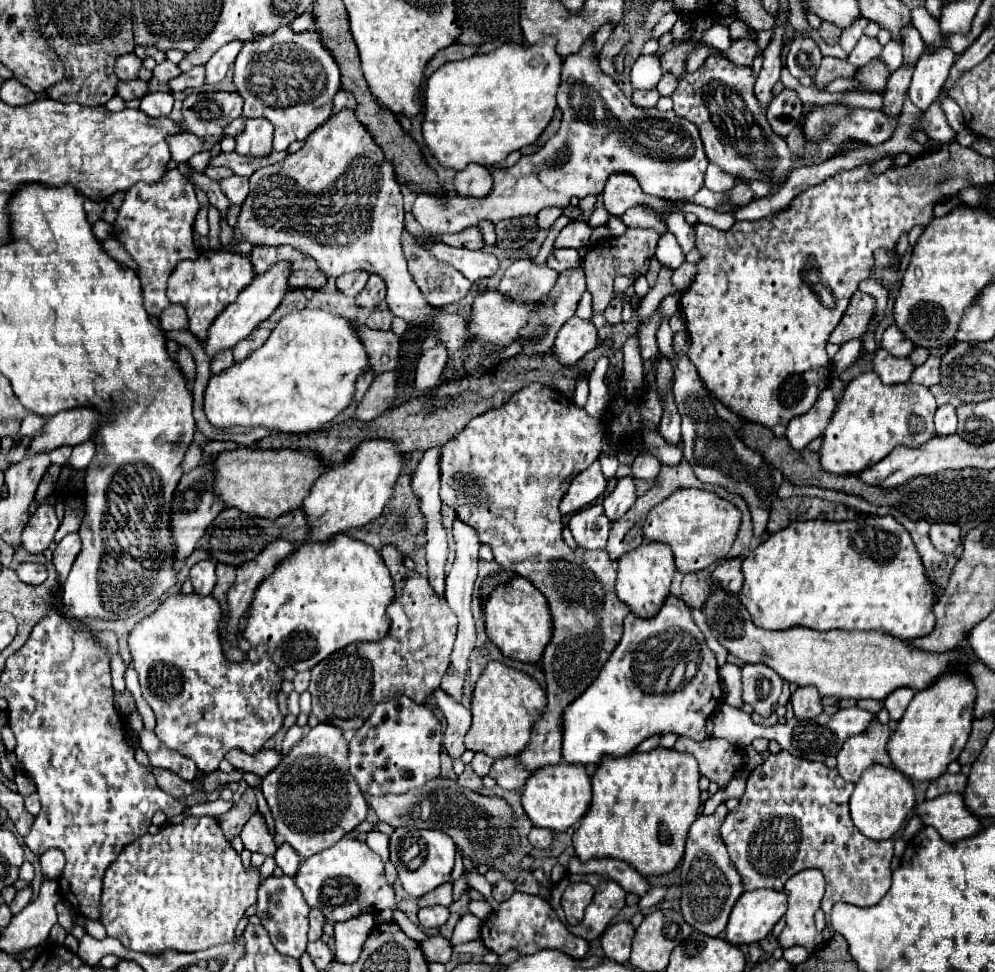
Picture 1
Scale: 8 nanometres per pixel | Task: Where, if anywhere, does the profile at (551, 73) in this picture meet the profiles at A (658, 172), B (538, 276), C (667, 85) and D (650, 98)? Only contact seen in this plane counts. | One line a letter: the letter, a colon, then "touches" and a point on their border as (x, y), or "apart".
A: touches (559, 83)
B: apart
C: apart
D: apart

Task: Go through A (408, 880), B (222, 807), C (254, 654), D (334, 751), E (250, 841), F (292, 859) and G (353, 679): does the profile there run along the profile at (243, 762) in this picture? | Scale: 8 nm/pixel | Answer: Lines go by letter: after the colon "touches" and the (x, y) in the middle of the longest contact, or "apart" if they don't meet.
A: apart
B: apart
C: touches (244, 751)
D: touches (272, 769)
E: apart
F: apart
G: apart

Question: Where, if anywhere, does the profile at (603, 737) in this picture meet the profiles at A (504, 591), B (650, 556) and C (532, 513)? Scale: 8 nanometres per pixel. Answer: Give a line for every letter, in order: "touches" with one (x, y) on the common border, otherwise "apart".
A: apart
B: touches (653, 615)
C: touches (589, 685)

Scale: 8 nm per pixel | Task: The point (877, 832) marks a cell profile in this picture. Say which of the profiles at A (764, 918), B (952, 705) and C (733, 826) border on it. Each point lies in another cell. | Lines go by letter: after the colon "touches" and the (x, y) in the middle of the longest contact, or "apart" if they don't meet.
A: apart
B: touches (901, 773)
C: touches (856, 825)

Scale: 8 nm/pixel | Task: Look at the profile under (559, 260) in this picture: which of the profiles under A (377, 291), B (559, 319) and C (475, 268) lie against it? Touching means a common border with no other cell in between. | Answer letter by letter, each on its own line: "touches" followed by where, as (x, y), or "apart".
A: apart
B: touches (569, 269)
C: apart

